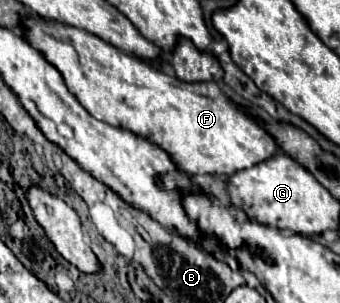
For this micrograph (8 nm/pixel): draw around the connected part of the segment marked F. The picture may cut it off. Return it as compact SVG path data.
M41 16L21 18L19 28L25 40L61 72L67 88L93 118L157 144L169 154L173 164L189 176L229 176L277 152L275 140L255 118L239 112L237 104L223 94L215 82L183 82L85 30Z

